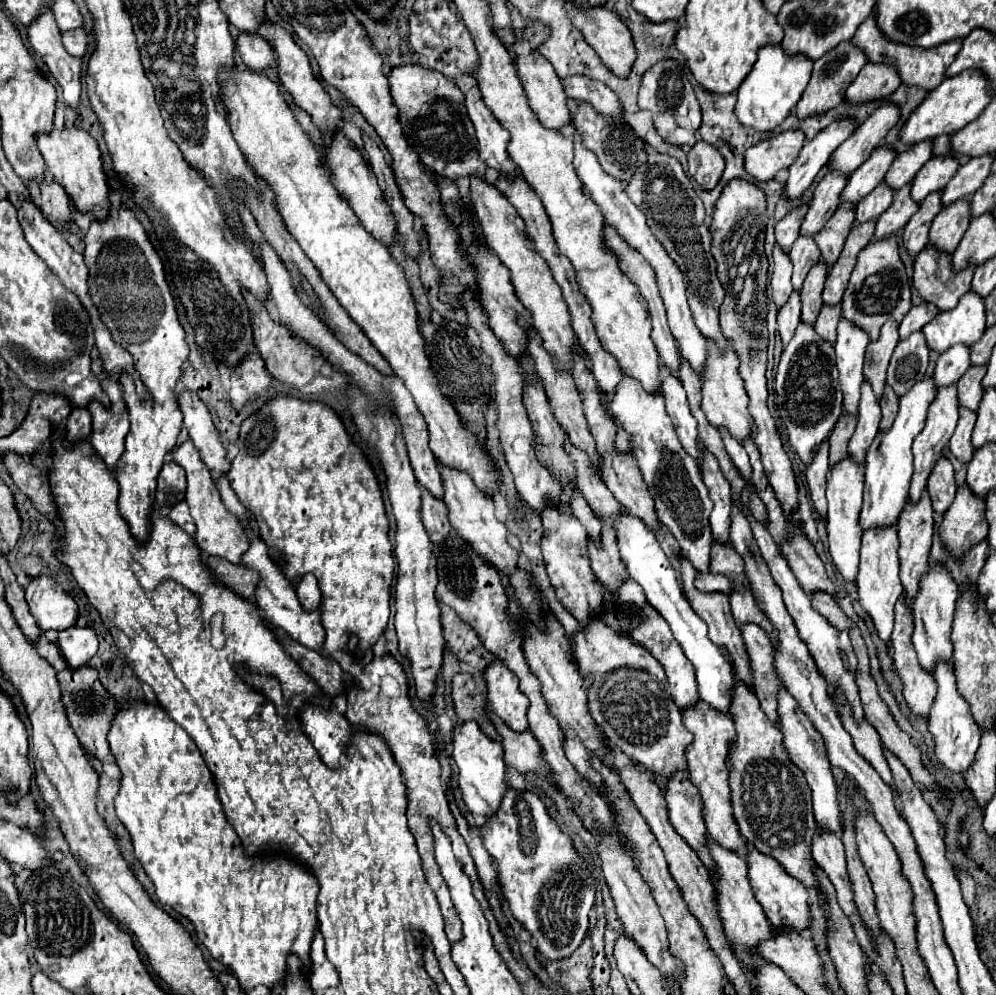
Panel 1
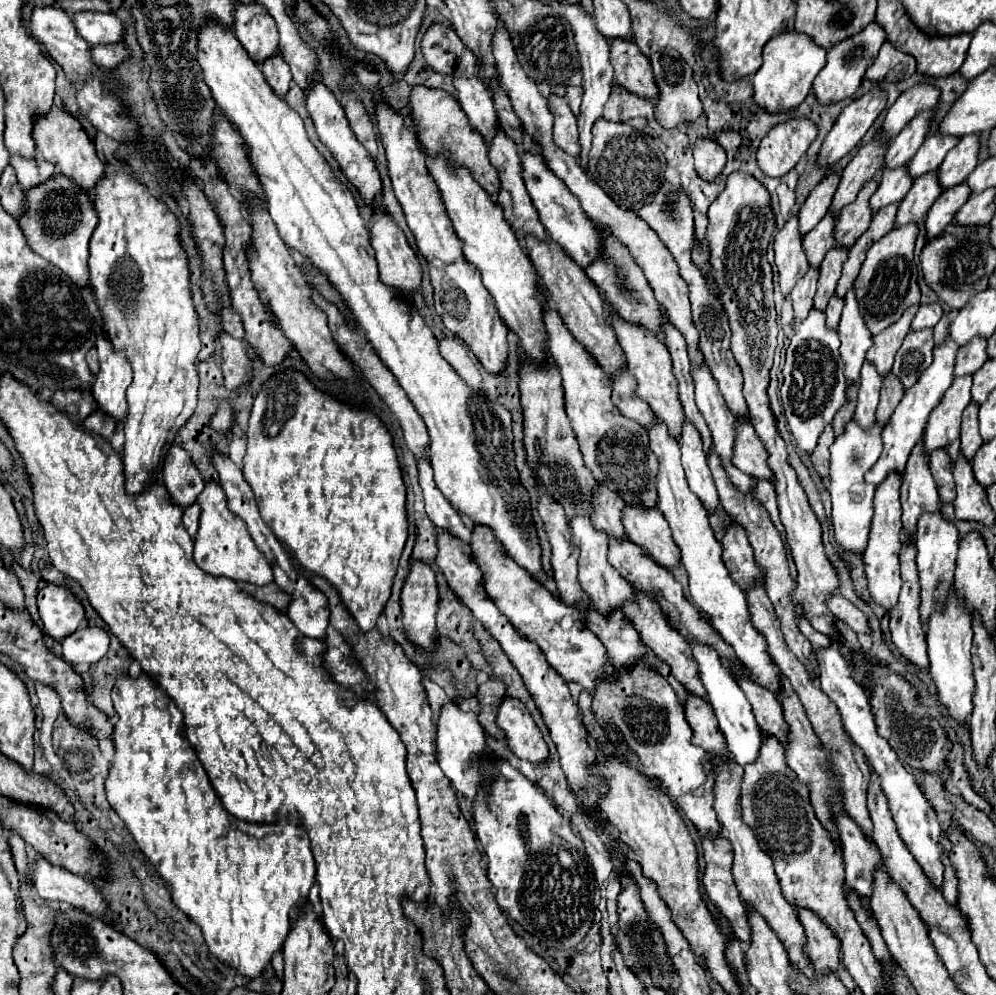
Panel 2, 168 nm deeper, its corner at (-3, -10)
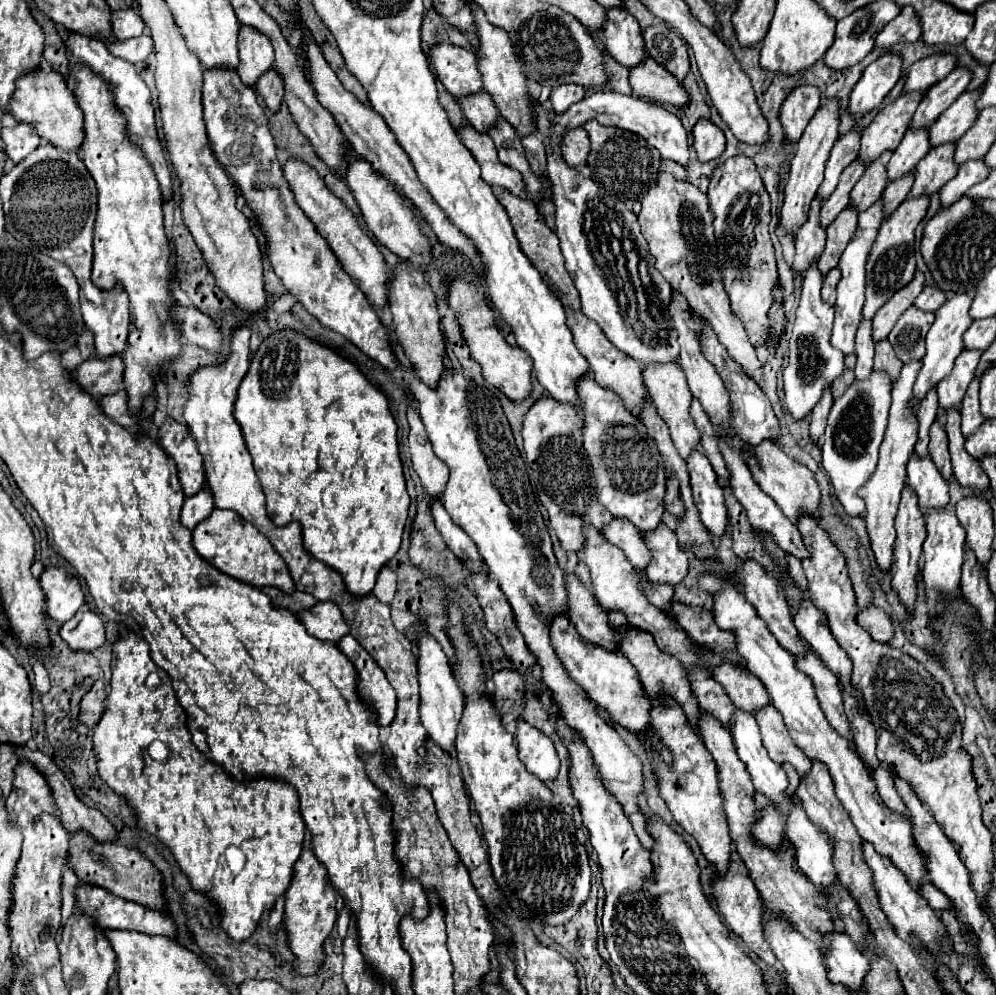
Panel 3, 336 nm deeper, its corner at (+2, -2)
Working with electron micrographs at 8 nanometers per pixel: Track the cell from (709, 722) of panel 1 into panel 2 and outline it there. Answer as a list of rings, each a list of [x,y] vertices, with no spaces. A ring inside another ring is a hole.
[[[726,760],[720,766],[714,766],[716,770],[716,786],[714,786],[714,808],[718,814],[718,822],[724,828],[724,836],[730,840],[732,850],[734,850],[734,866],[732,866],[732,874],[740,892],[742,902],[752,908],[754,912],[758,912],[760,916],[764,916],[764,920],[770,924],[770,928],[776,932],[776,936],[780,938],[780,942],[784,944],[792,964],[796,964],[806,976],[814,976],[814,968],[810,964],[808,954],[804,954],[804,946],[806,946],[806,934],[804,928],[798,920],[798,910],[782,896],[780,884],[778,884],[778,876],[774,872],[772,860],[770,856],[760,848],[754,832],[744,824],[742,820],[742,810],[740,810],[740,782],[742,782],[742,774],[744,768],[738,766],[734,760]]]

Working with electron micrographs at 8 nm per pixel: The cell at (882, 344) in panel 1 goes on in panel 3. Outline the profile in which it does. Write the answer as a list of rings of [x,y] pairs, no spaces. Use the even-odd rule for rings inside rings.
[[[917,270],[915,272],[915,278],[905,286],[901,288],[883,308],[877,310],[877,314],[873,316],[873,340],[879,342],[879,340],[885,340],[889,336],[889,332],[893,330],[895,322],[899,320],[899,316],[909,308],[913,306],[913,300],[921,294],[923,290],[923,274]]]

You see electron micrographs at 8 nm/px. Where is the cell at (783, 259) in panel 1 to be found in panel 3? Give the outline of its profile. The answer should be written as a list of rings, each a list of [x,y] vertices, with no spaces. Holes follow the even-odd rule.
[[[823,104],[817,114],[813,116],[813,120],[807,124],[799,144],[797,144],[797,150],[795,150],[795,156],[791,160],[791,168],[789,168],[789,178],[787,178],[787,184],[785,184],[785,202],[783,202],[783,208],[781,208],[781,218],[779,218],[779,226],[783,228],[785,234],[789,236],[797,236],[797,230],[807,222],[809,218],[809,206],[815,198],[815,192],[817,188],[821,186],[823,182],[823,168],[825,168],[825,162],[829,158],[829,152],[837,140],[837,108],[839,104]]]

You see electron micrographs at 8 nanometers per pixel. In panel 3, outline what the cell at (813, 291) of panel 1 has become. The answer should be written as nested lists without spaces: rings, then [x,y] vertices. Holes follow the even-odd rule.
[[[855,208],[843,210],[827,228],[827,244],[825,250],[817,262],[819,272],[825,276],[829,270],[837,268],[837,260],[841,258],[841,252],[847,248],[849,240],[853,238],[853,232],[857,230],[857,212]]]

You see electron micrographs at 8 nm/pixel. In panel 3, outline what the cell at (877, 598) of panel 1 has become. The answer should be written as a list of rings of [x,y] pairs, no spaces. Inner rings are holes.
[[[919,362],[905,364],[901,370],[899,380],[893,384],[893,404],[889,410],[889,424],[885,430],[883,444],[879,448],[879,464],[875,474],[869,478],[869,484],[865,484],[865,500],[867,500],[867,534],[871,540],[871,550],[875,554],[877,566],[881,570],[889,570],[895,562],[895,514],[897,514],[897,504],[901,498],[901,490],[905,488],[905,478],[907,478],[907,462],[913,456],[913,444],[917,440],[917,420],[913,410],[909,408],[909,396],[913,390],[913,376],[917,376]]]

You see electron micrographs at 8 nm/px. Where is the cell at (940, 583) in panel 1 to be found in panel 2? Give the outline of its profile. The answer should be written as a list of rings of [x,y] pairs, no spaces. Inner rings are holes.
[[[922,512],[918,518],[918,528],[916,528],[916,564],[920,572],[920,584],[922,584],[922,604],[920,604],[920,616],[922,624],[926,624],[928,616],[944,606],[946,594],[952,586],[954,578],[954,568],[956,568],[956,552],[958,552],[958,528],[954,526],[952,520],[946,520],[942,512]]]

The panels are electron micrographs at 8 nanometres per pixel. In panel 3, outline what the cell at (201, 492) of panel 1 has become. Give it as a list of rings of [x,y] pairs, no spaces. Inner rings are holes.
[[[213,508],[213,512],[193,530],[193,548],[197,548],[197,554],[213,564],[219,572],[225,572],[241,582],[249,582],[257,588],[275,586],[287,594],[295,590],[295,582],[289,574],[285,560],[277,556],[275,548],[261,532],[257,532],[257,528],[253,528],[253,524],[241,520],[241,516],[233,510]]]

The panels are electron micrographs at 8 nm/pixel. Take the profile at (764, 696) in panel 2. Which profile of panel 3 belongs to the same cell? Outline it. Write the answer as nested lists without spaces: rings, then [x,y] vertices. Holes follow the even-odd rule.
[[[767,704],[759,710],[755,710],[755,718],[757,718],[757,724],[761,728],[761,736],[763,736],[763,742],[765,742],[769,756],[777,764],[789,762],[799,774],[807,772],[809,758],[793,744],[787,728],[785,728],[785,722],[781,720],[781,714],[771,704]]]

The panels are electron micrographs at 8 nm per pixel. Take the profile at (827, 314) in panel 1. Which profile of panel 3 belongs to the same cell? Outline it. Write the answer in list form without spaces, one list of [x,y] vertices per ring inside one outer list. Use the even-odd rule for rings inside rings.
[[[833,268],[823,280],[823,302],[829,306],[835,304],[835,286],[837,286],[839,278],[841,278],[841,272],[837,272],[837,268]]]

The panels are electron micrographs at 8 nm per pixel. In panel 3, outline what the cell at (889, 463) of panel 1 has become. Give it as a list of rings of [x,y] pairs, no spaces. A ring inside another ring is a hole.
[[[955,294],[951,300],[947,300],[937,312],[935,312],[935,322],[931,330],[927,332],[927,354],[921,360],[921,370],[917,374],[917,380],[913,384],[913,398],[911,398],[911,408],[917,408],[925,394],[935,388],[945,376],[951,374],[953,370],[953,360],[961,354],[963,350],[963,334],[971,326],[973,320],[969,320],[969,304],[971,296],[969,294]]]

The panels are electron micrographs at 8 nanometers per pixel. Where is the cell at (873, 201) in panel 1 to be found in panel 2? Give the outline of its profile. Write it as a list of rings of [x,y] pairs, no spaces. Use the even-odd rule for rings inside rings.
[[[902,166],[902,168],[886,168],[882,172],[882,180],[880,180],[880,186],[876,190],[876,194],[872,196],[870,204],[872,204],[872,210],[878,212],[882,206],[886,204],[892,204],[892,202],[898,202],[906,196],[906,192],[912,188],[912,182],[914,178],[906,172],[908,166]]]

